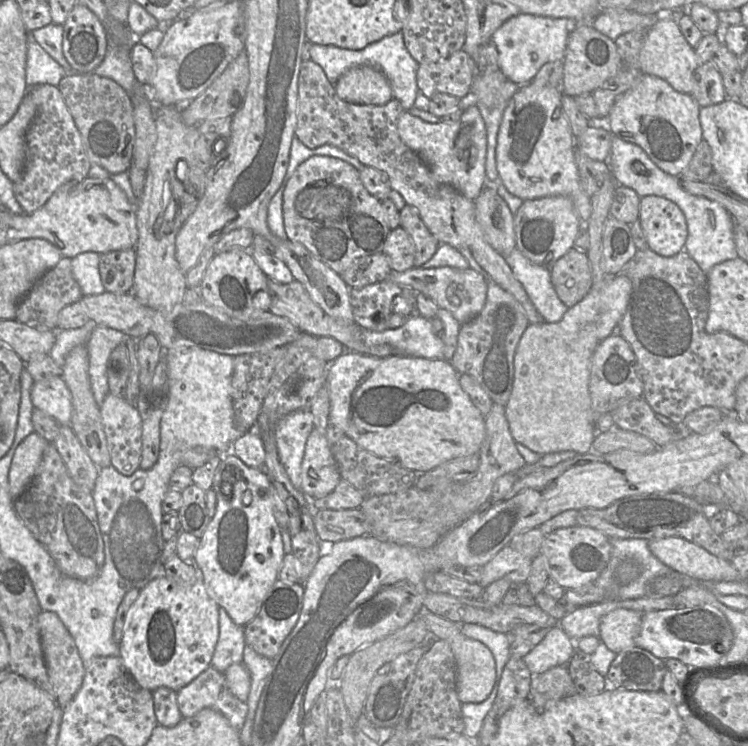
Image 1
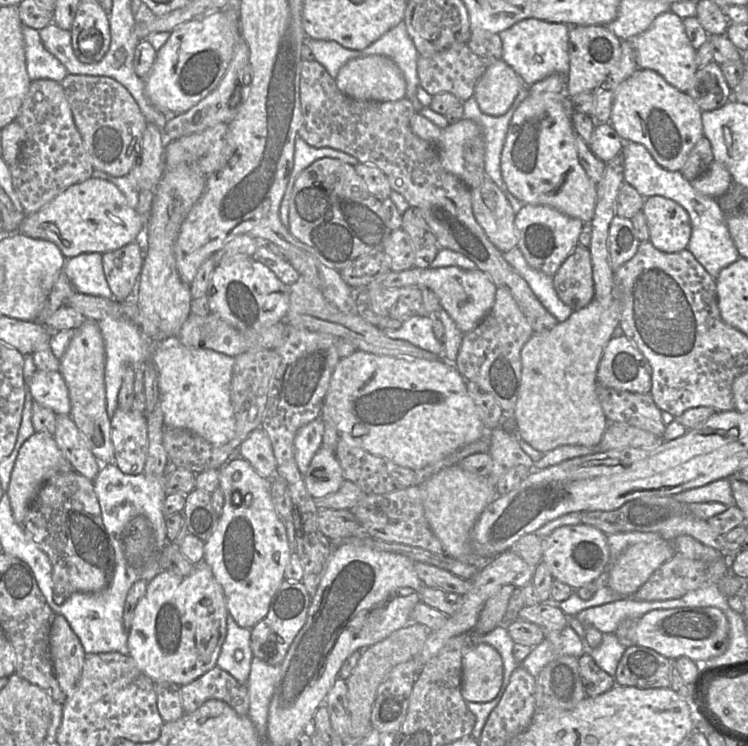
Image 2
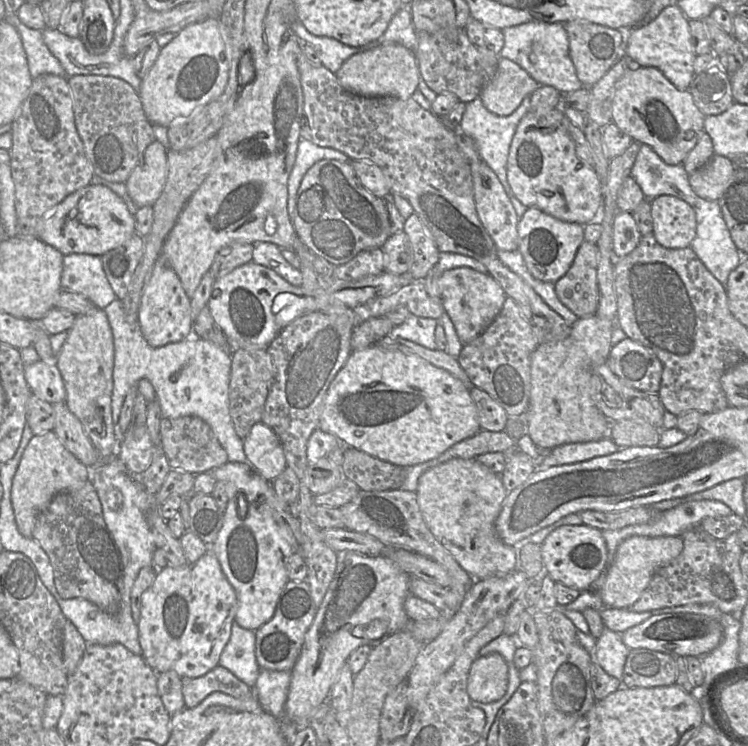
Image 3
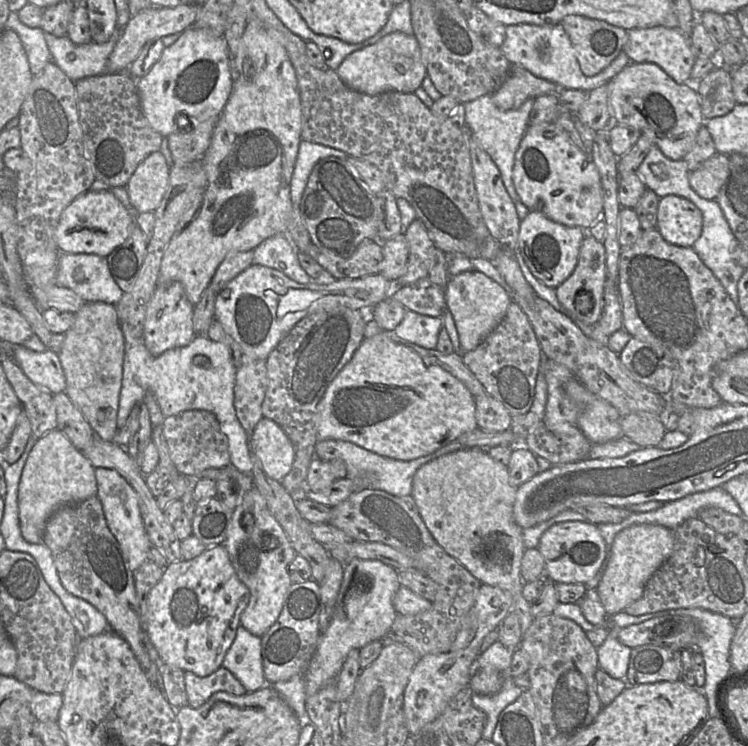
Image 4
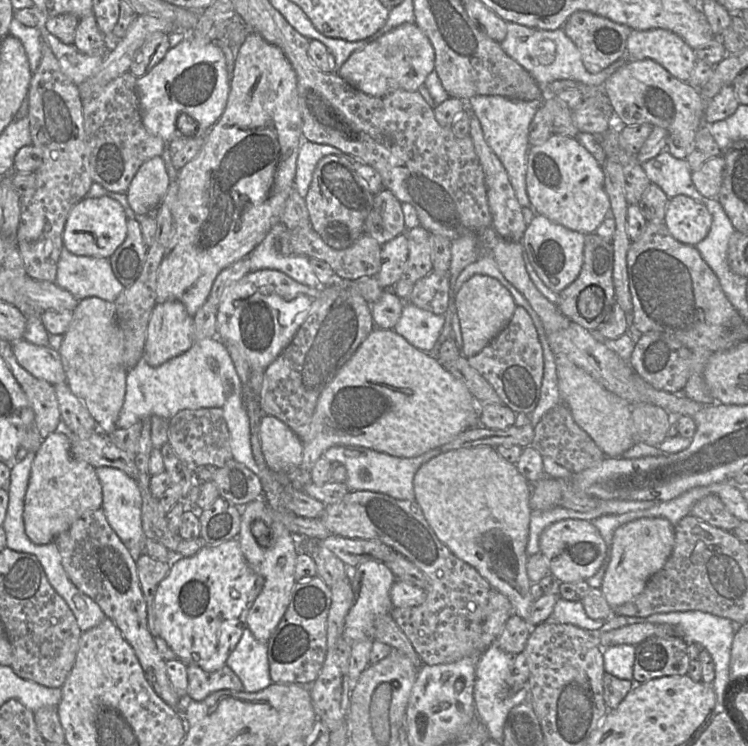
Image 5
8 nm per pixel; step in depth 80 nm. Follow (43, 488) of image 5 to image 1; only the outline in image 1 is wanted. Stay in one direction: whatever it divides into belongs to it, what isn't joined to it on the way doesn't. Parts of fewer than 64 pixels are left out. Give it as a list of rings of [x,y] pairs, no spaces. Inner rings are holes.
[[[32,432],[16,448],[9,469],[10,496],[13,501],[31,484],[48,444],[43,437]]]

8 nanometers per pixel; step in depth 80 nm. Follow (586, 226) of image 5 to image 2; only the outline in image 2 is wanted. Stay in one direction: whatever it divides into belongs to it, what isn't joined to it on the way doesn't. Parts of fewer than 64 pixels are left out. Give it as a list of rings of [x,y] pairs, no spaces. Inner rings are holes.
[[[529,95],[514,112],[500,158],[501,175],[508,190],[524,204],[550,206],[567,216],[591,222],[596,205],[597,184],[586,174],[578,160],[575,131],[570,116],[565,112],[561,98],[543,98]]]

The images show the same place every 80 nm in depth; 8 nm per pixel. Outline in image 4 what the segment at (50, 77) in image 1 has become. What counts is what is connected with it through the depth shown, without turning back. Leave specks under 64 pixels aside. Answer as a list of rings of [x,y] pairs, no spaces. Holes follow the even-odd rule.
[[[10,12],[6,28],[15,31],[20,37],[33,76],[41,71],[47,63],[53,61],[45,40],[45,32],[41,27],[30,28],[19,20],[17,12]]]

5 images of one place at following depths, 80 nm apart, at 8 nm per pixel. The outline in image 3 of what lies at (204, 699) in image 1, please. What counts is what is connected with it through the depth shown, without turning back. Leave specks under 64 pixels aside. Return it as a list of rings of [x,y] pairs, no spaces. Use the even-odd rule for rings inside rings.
[[[219,665],[201,677],[182,678],[182,693],[186,708],[195,708],[215,692],[241,699],[251,695],[251,688],[228,669]]]

